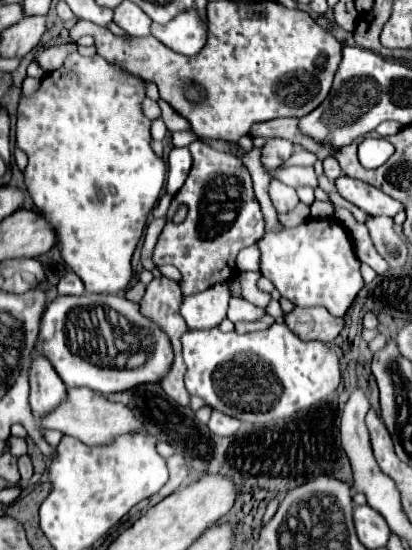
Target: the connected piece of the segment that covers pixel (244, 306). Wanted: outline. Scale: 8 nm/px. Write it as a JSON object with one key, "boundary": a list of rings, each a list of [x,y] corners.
{"boundary":[[[232,297],[229,301],[227,310],[227,319],[229,321],[257,321],[263,317],[263,309],[261,307],[255,307],[253,303],[250,303],[242,298]]]}

